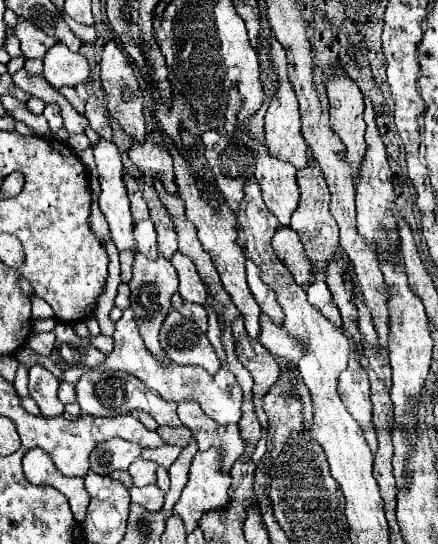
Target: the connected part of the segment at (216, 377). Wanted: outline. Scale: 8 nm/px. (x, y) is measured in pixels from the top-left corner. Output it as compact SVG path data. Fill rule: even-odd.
M126 308L122 318L116 322L116 332L114 332L114 352L106 356L102 368L110 370L120 370L126 374L136 376L140 382L144 382L146 388L156 390L164 400L168 402L182 402L182 400L196 400L202 410L216 420L218 424L236 424L240 422L240 408L242 408L242 390L236 382L236 376L222 366L216 374L206 372L204 368L198 366L182 366L170 360L160 360L150 350L144 346L144 340L138 332L138 324L134 320L132 308Z

